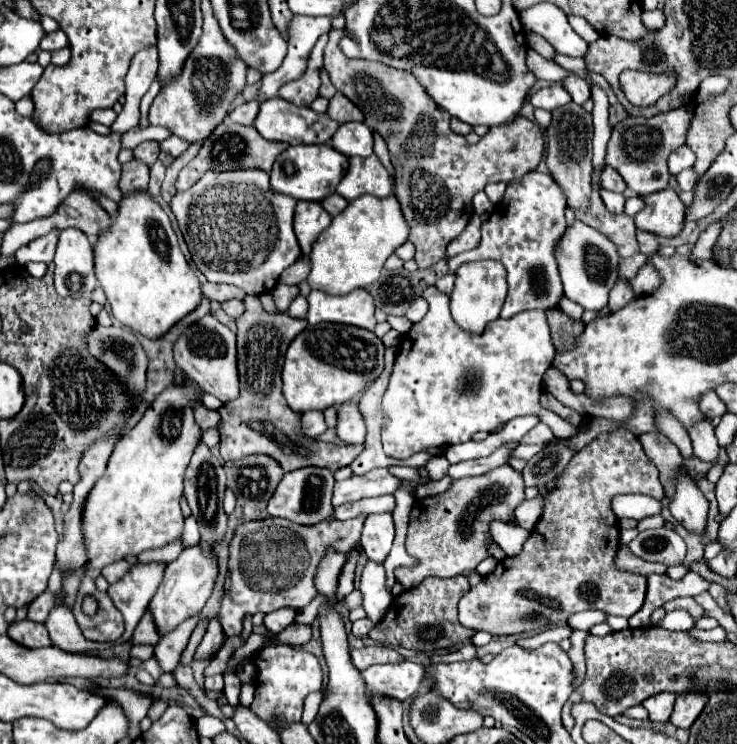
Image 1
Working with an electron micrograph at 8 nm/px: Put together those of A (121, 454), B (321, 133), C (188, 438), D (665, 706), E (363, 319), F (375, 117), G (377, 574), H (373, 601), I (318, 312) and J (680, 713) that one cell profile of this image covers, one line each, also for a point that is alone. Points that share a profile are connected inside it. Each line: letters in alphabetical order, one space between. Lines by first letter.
A C
B
D
E I
F
G H
J

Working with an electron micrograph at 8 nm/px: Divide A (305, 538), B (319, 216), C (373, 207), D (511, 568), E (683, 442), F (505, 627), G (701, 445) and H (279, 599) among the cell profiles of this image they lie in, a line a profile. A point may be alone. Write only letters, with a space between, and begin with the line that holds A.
A H
B
C
D F
E
G

